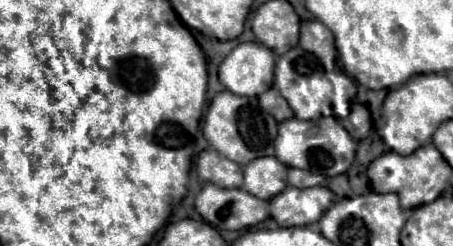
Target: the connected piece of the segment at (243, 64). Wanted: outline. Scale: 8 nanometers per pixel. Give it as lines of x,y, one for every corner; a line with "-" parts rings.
261,43
237,45
219,65
219,81
235,95
257,97
273,85
275,55

